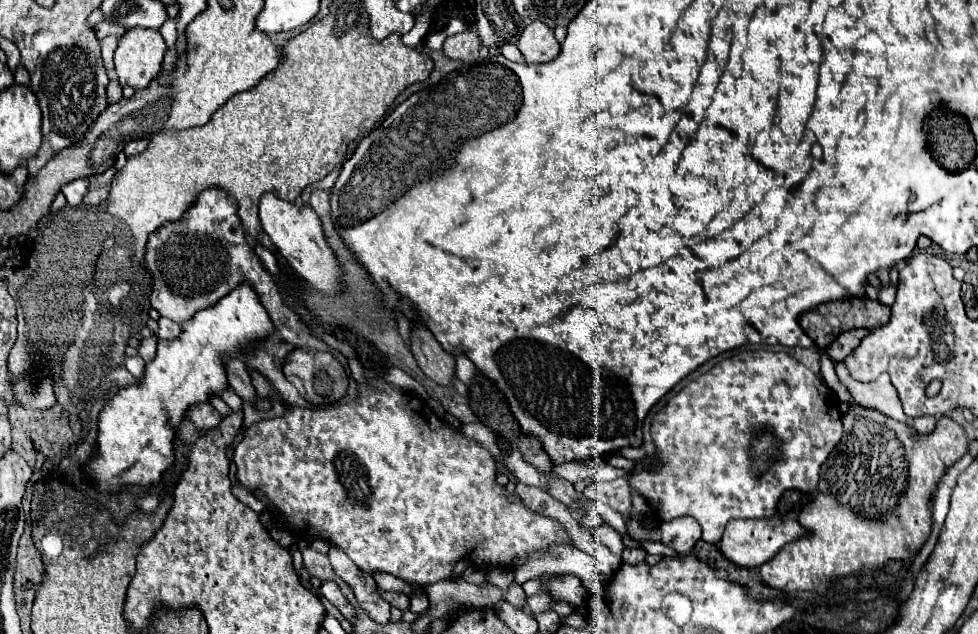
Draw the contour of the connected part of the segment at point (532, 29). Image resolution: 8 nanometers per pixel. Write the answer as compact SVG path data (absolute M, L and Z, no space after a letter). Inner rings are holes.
M540 20L530 22L518 38L518 50L524 60L530 64L550 62L560 54L560 44L554 38L554 30L550 30Z

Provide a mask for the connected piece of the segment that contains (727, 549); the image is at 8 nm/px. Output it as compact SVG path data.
M760 518L760 520L730 520L722 540L718 542L720 552L726 556L726 560L730 560L732 564L740 566L740 568L758 568L764 562L768 562L772 556L776 556L776 552L792 542L794 538L798 540L800 536L804 536L804 528L800 528L800 524L796 520L784 520L784 518Z

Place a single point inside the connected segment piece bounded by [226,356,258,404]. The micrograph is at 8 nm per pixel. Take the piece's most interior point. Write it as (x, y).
(239, 378)

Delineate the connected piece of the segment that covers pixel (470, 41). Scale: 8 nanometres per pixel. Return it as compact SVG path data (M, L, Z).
M464 30L460 34L454 34L454 36L448 36L444 40L444 54L448 58L454 58L454 60L460 60L460 62L476 62L478 60L478 54L480 54L480 38L476 36L474 30Z

